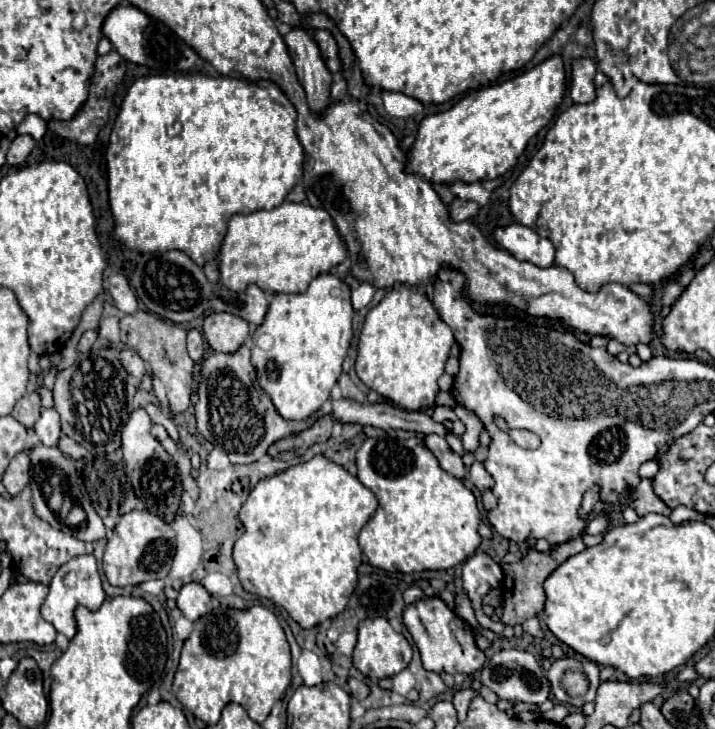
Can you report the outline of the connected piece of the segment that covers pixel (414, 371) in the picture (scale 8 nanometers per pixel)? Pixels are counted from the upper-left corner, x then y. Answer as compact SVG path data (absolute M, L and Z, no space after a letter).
M394 286L370 312L358 342L356 374L358 378L384 398L406 410L434 408L438 394L436 380L444 374L446 354L454 344L452 330L440 320L432 300L414 288Z

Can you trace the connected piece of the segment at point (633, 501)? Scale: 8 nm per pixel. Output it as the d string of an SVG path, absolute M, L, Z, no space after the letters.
M642 478L638 482L638 486L632 488L632 492L628 494L628 504L630 504L630 508L636 510L638 516L646 516L650 512L670 516L670 508L654 494L652 480L648 480L648 478Z

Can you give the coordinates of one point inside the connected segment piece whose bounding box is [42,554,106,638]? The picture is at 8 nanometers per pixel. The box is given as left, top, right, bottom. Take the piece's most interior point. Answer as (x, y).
(77, 583)

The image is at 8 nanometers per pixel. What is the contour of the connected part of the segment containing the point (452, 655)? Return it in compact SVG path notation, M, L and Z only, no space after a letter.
M432 596L432 598L422 598L404 610L404 626L412 634L414 644L420 650L422 656L422 666L430 672L448 672L448 674L474 674L482 668L486 656L484 652L476 646L472 628L450 610L442 598Z

